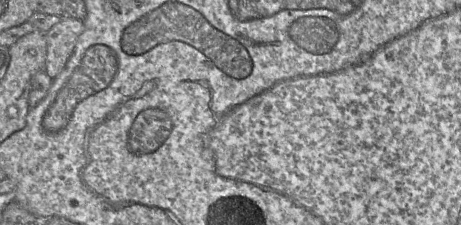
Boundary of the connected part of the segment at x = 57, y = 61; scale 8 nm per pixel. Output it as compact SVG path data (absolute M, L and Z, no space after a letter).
M63 16L46 33L45 71L51 79L56 78L64 69L83 30L84 25L81 20Z

